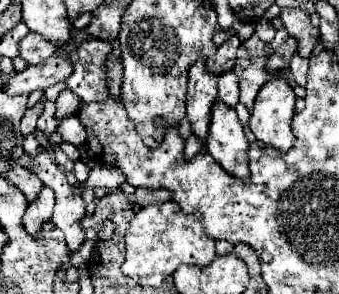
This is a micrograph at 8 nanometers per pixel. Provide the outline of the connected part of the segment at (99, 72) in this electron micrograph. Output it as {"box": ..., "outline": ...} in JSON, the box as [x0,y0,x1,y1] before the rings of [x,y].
{"box":[56,27,112,101],"outline":[[[72,27],[72,37],[60,45],[56,45],[56,53],[66,53],[74,71],[68,77],[66,85],[84,101],[106,101],[108,87],[106,87],[106,73],[104,61],[112,51],[110,41],[102,39],[84,39],[76,43],[76,35],[80,29]]]}

